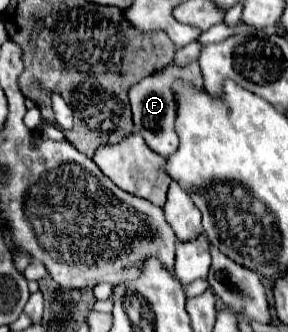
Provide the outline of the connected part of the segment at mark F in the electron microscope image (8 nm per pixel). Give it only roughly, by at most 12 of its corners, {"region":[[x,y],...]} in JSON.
{"region":[[197,61],[129,89],[135,131],[159,155],[177,151],[175,81],[203,91]]}

